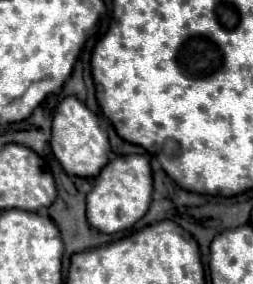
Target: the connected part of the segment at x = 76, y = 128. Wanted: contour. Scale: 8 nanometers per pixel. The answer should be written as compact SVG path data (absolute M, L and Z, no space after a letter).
M67 96L55 112L53 118L53 134L51 134L51 148L63 170L71 176L81 178L95 178L109 160L109 138L107 132L99 126L97 116L75 96Z

